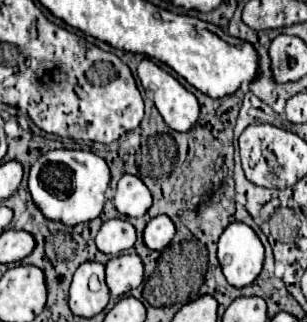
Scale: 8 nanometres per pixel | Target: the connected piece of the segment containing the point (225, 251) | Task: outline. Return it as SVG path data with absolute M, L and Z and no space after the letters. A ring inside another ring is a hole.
M229 224L219 238L217 250L217 258L227 282L235 288L249 286L263 268L263 252L261 240L247 224Z

